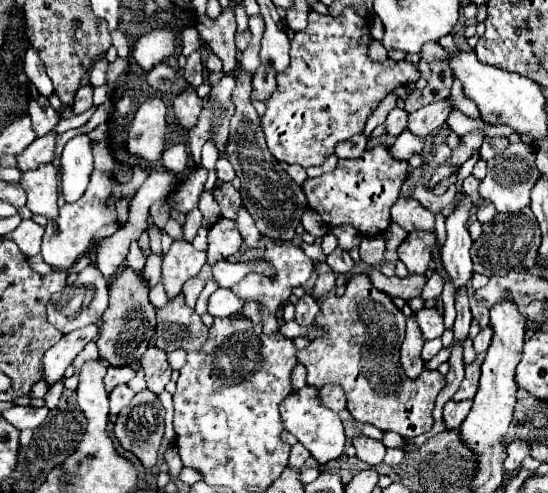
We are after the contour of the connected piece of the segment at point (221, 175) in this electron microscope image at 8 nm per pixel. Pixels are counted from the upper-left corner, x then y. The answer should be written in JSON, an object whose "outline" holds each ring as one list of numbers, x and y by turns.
{"outline":[[220,156,218,158,218,162,216,162,216,176,218,176,218,180,220,182,232,182,234,180,234,168,232,168,232,164,228,162,228,158,226,156]]}

